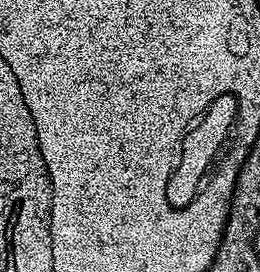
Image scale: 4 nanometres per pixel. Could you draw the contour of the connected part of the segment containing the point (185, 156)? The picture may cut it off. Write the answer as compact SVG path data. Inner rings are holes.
M235 95L215 96L215 100L211 100L205 113L182 133L177 166L171 172L171 180L167 180L167 200L175 208L183 208L187 205L201 189L207 175L214 169L219 155L226 149L227 143L230 141L230 139L228 140L229 133L233 130L237 110L239 111L239 103Z

